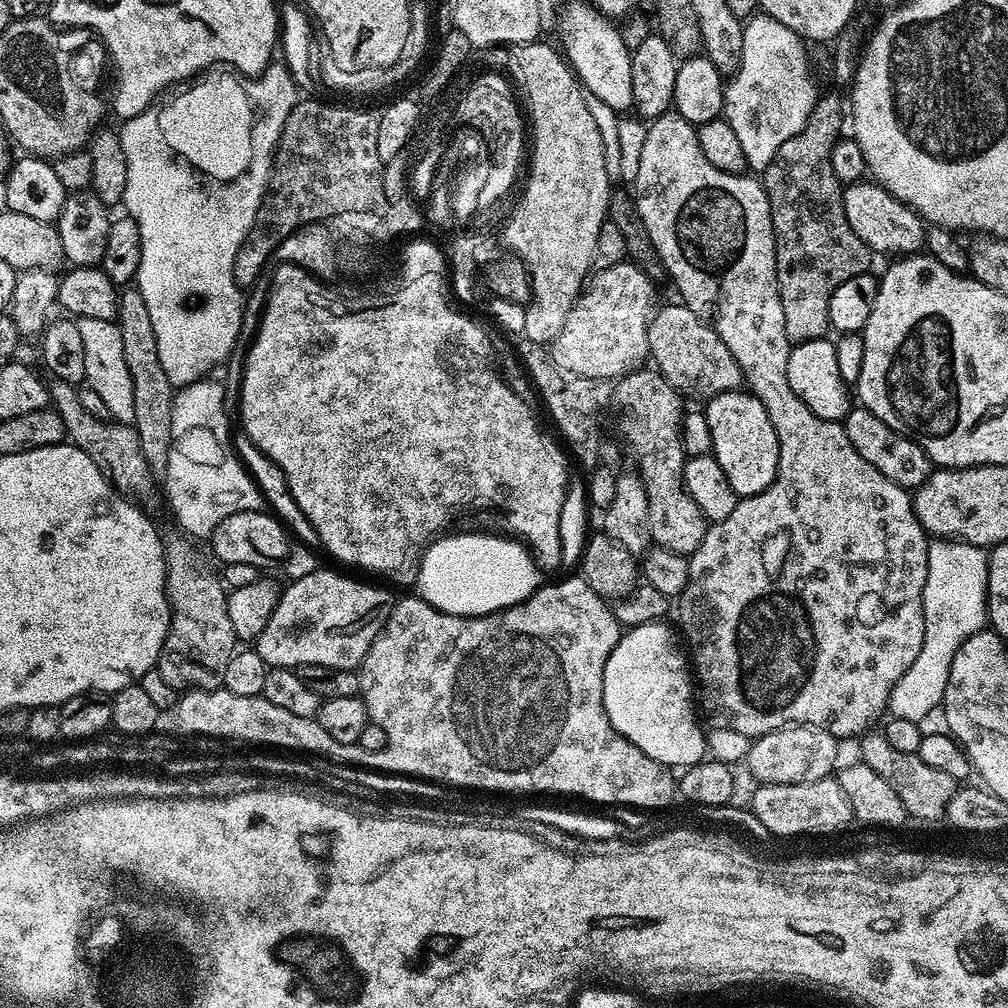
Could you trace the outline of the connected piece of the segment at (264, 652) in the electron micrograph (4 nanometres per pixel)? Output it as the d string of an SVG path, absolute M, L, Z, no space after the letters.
M308 572L281 591L278 606L274 606L270 622L266 622L266 630L262 630L262 634L254 642L254 651L268 663L269 668L295 670L304 664L313 664L359 669L374 638L383 630L388 615L392 613L393 603L394 596L386 589L363 584L352 576L343 576L340 572Z

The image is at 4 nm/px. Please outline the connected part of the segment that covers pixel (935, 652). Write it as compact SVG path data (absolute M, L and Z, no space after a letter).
M936 538L928 546L926 586L922 594L924 607L924 641L914 666L902 674L888 699L888 712L920 724L944 702L954 654L974 634L985 631L988 622L988 558L985 549L965 540Z

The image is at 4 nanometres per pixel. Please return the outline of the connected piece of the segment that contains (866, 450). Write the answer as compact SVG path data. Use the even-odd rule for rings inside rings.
M854 406L842 423L846 430L846 438L850 438L854 450L858 450L858 454L862 454L862 458L866 458L866 462L870 462L870 466L878 470L878 474L886 474L890 482L915 490L922 487L932 476L934 465L926 450L922 450L918 442L898 434L898 430L890 430L890 426L886 426L886 422L882 422L882 418L878 418L878 414L874 414L870 409Z

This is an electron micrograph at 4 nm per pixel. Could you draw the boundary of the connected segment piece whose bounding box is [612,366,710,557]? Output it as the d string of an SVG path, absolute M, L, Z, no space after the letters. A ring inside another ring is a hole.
M648 366L619 377L614 387L616 389L612 396L620 411L620 432L629 450L636 455L635 467L646 490L652 544L657 548L674 550L674 554L691 557L708 533L710 522L684 488L686 457L680 437L680 424L684 421L685 401L680 393L664 381L659 371Z

